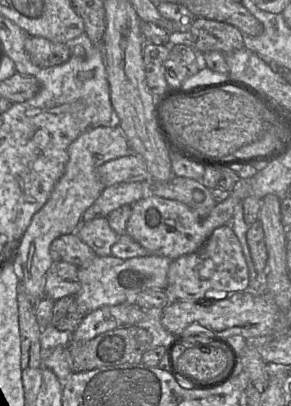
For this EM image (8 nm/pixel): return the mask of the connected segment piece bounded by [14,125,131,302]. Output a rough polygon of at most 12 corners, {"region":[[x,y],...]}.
{"region":[[118,125],[68,148],[64,174],[19,241],[32,301],[43,296],[52,241],[75,233],[106,188],[97,168],[129,155]]}

